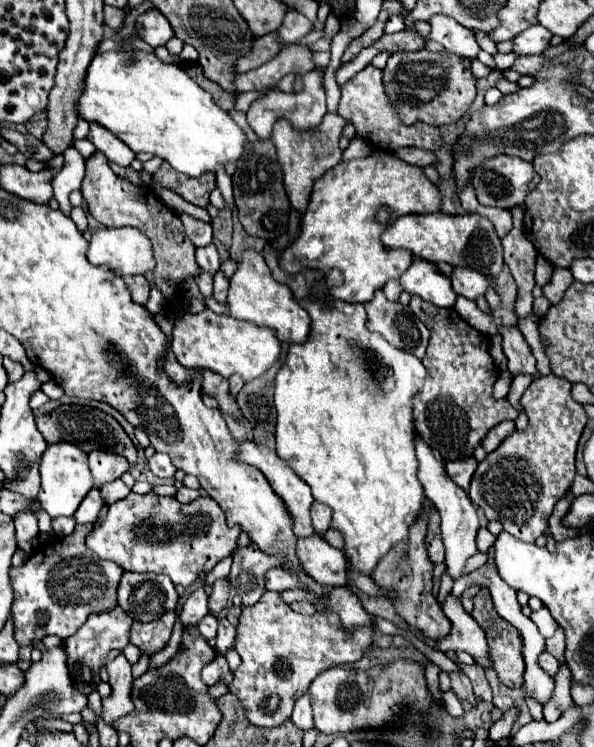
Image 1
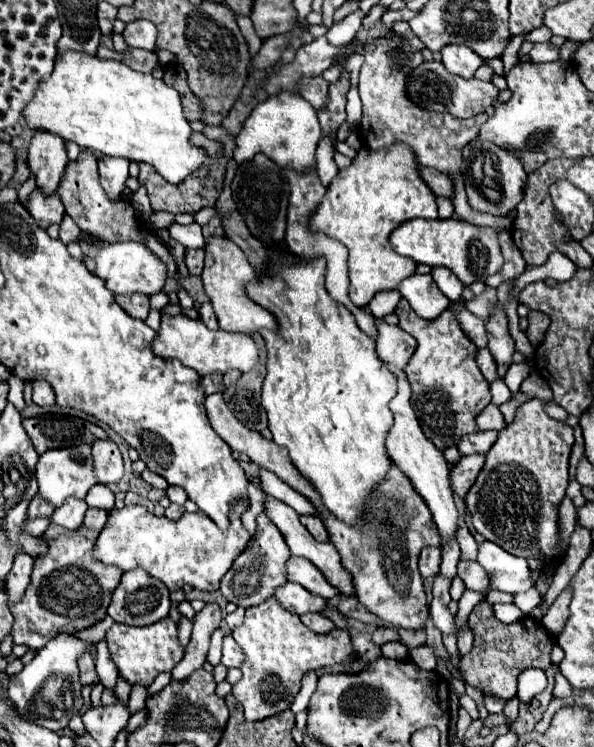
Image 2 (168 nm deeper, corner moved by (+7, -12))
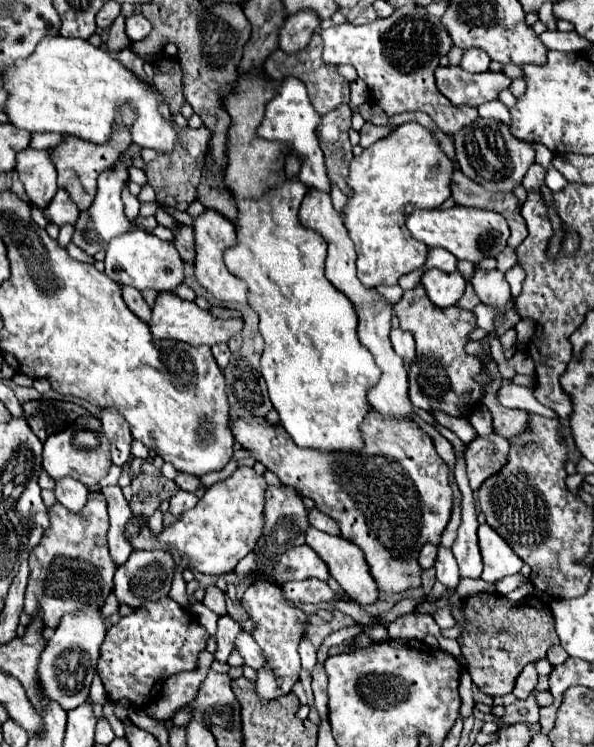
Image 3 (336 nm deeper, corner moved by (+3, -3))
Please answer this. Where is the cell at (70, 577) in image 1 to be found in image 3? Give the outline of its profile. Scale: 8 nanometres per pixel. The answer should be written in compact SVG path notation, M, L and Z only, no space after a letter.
M99 491L89 493L87 503L79 513L67 511L61 503L55 503L53 507L49 507L49 517L51 517L49 529L43 533L41 543L29 555L31 575L29 575L29 585L25 591L25 611L29 617L33 617L37 613L37 607L41 607L45 627L57 627L59 619L65 613L73 613L79 609L83 609L83 611L101 609L101 605L105 603L105 597L113 589L115 563L111 561L109 549L107 549L109 515L107 515L107 501L105 501L103 493L99 493Z

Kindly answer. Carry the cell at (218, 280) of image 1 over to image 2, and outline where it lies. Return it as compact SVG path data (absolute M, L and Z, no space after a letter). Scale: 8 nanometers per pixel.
M205 302L205 304L201 304L201 308L199 308L199 314L201 314L201 320L209 326L209 328L219 328L219 324L217 324L217 318L215 318L215 312L213 312L213 308L211 308L211 302Z

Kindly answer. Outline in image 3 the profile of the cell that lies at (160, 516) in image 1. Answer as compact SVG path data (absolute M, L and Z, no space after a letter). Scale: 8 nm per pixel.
M237 467L235 473L223 481L213 483L199 503L185 511L171 527L163 529L159 537L153 537L147 527L131 539L133 549L179 549L189 557L189 569L209 575L225 575L237 567L237 563L253 551L259 535L263 533L265 515L265 489L263 475L257 475L251 467Z

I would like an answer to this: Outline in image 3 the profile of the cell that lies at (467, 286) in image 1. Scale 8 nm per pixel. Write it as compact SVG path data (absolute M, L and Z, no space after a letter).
M429 249L427 261L425 261L427 269L441 269L447 273L453 273L457 269L457 259L453 255L449 255L449 251L445 249Z

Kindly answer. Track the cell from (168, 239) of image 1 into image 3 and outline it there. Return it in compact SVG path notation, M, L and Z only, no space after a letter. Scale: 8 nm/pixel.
M115 123L109 143L97 145L97 143L89 143L85 139L79 139L75 135L65 135L61 145L49 149L51 161L55 163L55 169L57 169L57 175L59 175L57 185L71 195L71 199L77 203L79 211L85 211L93 203L93 197L95 197L95 191L97 191L97 177L105 169L109 169L115 163L115 159L119 159L127 151L129 145L131 145L129 129Z

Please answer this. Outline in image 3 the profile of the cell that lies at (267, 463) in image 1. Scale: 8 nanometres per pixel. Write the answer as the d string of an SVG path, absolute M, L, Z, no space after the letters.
M309 527L309 531L307 531L307 545L329 565L331 577L337 579L341 589L353 601L357 601L361 605L371 605L371 603L375 603L379 599L377 583L375 583L375 579L369 573L369 567L367 567L367 561L363 557L363 551L359 551L355 543L349 543L347 539L343 539L339 535L335 535L335 537L333 535L325 535L323 531L317 531L315 527Z

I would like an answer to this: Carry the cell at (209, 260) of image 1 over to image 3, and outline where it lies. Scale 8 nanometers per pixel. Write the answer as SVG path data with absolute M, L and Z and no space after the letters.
M179 225L179 227L175 227L173 235L175 235L173 245L175 245L175 249L179 251L181 259L183 259L185 263L193 263L193 259L195 259L195 249L193 249L193 229L191 229L189 225Z

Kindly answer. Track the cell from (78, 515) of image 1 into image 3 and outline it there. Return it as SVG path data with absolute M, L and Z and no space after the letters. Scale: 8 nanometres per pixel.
M63 477L55 483L55 497L57 501L67 507L69 511L81 511L83 505L87 503L87 493L89 489L79 483L77 479L71 479L71 477Z

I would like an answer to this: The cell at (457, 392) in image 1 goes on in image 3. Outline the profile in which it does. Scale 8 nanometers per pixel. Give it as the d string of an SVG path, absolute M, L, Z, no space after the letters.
M423 285L405 291L401 301L393 305L393 313L399 317L401 329L409 331L417 345L417 357L409 369L409 399L415 407L425 411L445 411L459 417L463 405L475 405L481 399L481 387L475 383L475 375L481 373L481 359L465 353L469 333L477 327L475 315L461 307L435 307Z

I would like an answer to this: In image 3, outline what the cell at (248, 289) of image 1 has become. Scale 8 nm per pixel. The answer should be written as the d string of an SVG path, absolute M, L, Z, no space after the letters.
M205 209L199 217L195 217L193 223L193 235L195 235L195 277L197 281L213 293L219 301L225 303L245 303L247 301L247 287L245 283L231 275L223 263L223 251L235 243L235 227L229 219L225 219L221 213L213 209Z

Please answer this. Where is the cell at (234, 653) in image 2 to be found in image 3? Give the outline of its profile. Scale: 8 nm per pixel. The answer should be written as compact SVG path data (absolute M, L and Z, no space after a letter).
M243 631L243 633L237 637L235 645L239 647L239 651L241 651L243 659L245 659L245 665L249 665L249 667L253 667L253 669L261 669L261 667L267 663L265 657L263 657L261 647L255 643L253 637L249 637L249 633Z

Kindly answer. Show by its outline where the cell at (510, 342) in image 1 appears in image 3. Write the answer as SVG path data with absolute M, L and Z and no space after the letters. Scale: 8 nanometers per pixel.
M475 267L473 277L469 279L469 283L473 285L475 293L479 295L479 299L485 305L493 305L493 307L503 307L509 299L509 283L505 281L505 275L501 271L487 271L481 267Z

